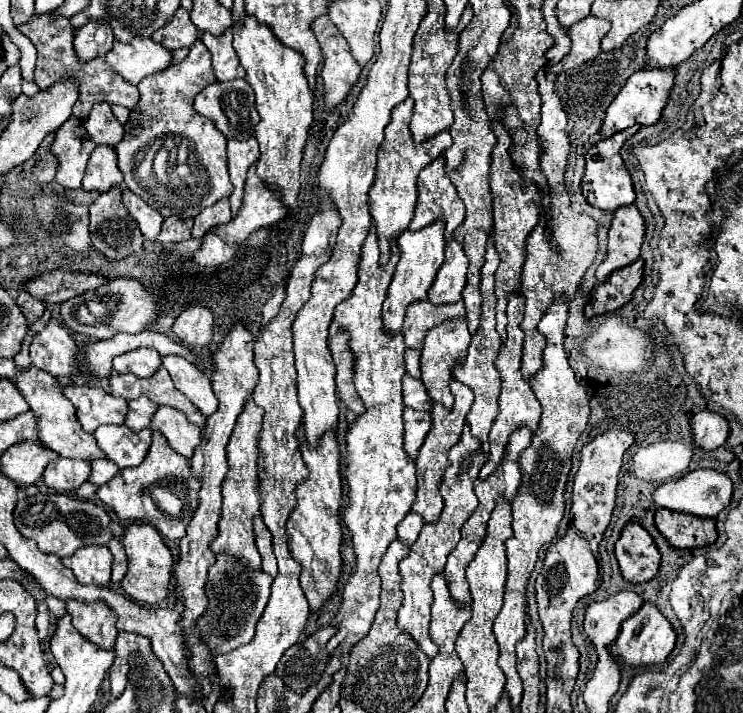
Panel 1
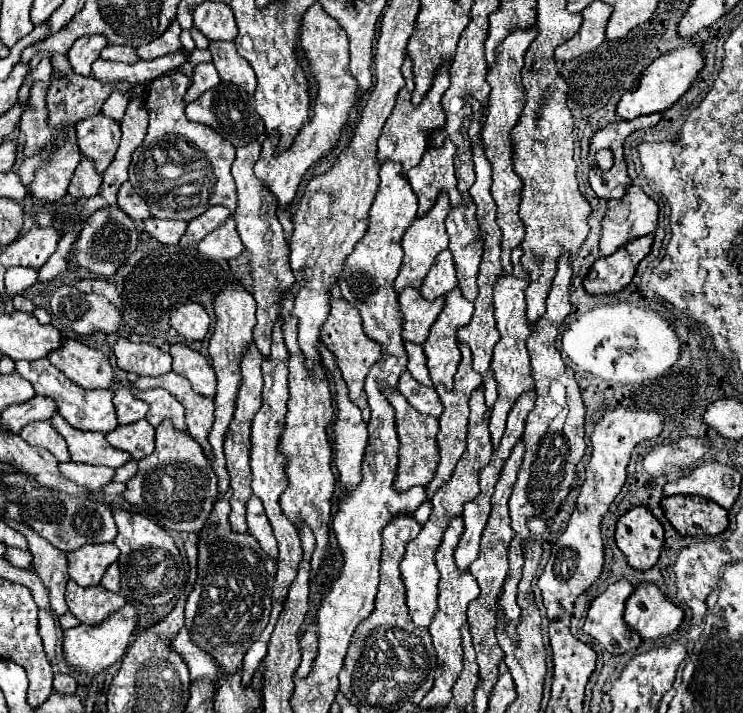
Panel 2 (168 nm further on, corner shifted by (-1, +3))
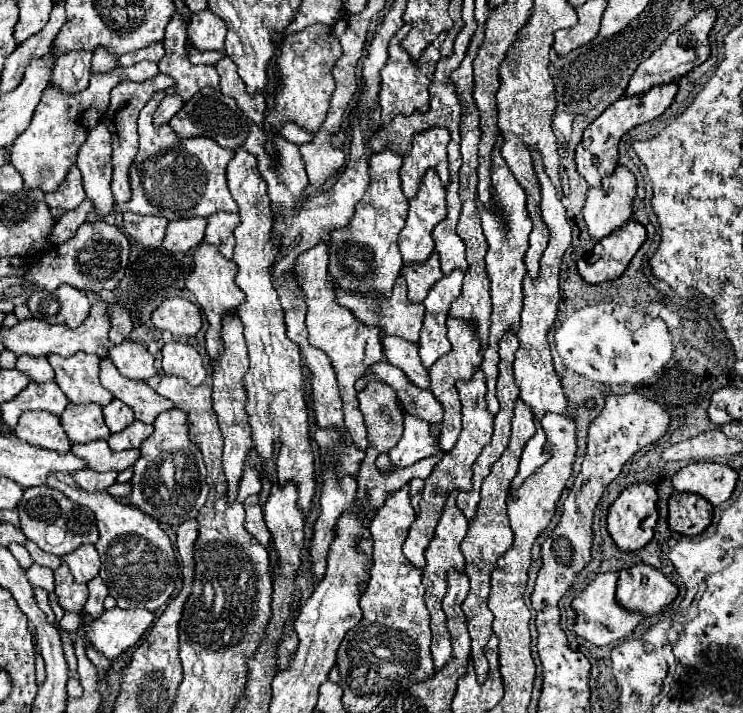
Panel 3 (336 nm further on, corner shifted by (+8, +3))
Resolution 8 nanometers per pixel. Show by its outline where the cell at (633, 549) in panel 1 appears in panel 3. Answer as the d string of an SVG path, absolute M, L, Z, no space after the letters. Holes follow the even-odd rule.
M648 482L630 484L628 488L622 490L622 494L616 498L616 502L610 506L610 512L608 512L608 532L612 534L618 548L634 552L644 548L652 540L654 526L658 520L656 506L658 506L658 490L654 484L648 484Z

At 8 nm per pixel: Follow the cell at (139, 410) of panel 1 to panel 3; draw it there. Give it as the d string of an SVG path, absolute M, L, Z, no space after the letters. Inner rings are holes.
M112 400L112 404L108 404L104 408L104 420L106 420L106 426L110 428L110 432L116 434L134 422L134 414L132 414L130 406L122 404L120 400Z

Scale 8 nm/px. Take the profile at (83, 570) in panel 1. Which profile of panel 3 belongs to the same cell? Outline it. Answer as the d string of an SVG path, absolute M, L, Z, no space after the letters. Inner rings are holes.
M84 544L66 554L64 562L70 566L70 572L78 584L90 582L94 576L98 576L100 570L100 556L92 544Z

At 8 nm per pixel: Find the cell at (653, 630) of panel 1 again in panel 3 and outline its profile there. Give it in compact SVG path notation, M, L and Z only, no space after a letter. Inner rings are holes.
M640 562L618 572L616 600L634 612L654 616L676 598L678 588L656 568Z

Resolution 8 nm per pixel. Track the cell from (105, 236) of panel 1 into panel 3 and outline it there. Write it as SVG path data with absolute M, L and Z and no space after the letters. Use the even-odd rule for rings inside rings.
M102 220L86 222L68 242L54 246L52 250L46 250L44 256L26 270L24 280L48 292L54 292L62 284L94 294L100 294L102 290L114 290L124 278L128 266L128 248L128 238L122 234L120 228L110 226Z

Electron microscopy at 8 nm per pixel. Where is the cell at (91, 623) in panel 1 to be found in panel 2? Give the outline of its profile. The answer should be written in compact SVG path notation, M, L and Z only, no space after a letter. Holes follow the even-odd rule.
M67 582L65 600L69 606L69 612L81 622L81 624L101 624L107 620L117 608L125 606L125 596L107 592L103 586L89 586L83 588L77 582Z

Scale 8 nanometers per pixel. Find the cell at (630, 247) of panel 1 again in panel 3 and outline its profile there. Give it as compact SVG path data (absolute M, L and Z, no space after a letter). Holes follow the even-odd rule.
M618 164L614 174L606 176L598 188L588 190L588 198L584 202L582 216L584 216L584 222L588 224L590 234L596 240L602 240L610 232L624 226L632 218L632 200L634 200L634 196L636 196L636 178L626 166Z

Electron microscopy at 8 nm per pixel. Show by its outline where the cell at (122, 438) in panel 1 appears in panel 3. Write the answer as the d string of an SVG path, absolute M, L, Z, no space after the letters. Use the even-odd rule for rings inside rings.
M132 422L128 428L124 428L118 434L112 434L108 438L108 444L114 452L122 452L122 450L130 450L130 448L140 448L140 444L152 434L154 426L144 424L144 422Z

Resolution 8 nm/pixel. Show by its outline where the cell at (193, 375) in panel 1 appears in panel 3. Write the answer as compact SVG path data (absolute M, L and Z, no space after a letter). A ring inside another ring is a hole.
M170 342L162 348L162 370L168 376L180 376L192 386L200 386L206 378L202 356L188 342Z

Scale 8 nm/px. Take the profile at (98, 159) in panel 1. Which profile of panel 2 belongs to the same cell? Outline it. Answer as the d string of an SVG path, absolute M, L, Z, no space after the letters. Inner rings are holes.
M83 158L71 178L69 194L75 198L81 198L81 196L89 198L99 192L101 184L103 184L103 176L99 176L99 172L95 172L95 162Z

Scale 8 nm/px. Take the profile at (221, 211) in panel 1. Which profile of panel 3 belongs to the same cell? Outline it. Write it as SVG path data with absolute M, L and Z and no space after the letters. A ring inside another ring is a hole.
M182 218L172 220L166 228L162 248L168 252L188 252L204 240L206 218Z

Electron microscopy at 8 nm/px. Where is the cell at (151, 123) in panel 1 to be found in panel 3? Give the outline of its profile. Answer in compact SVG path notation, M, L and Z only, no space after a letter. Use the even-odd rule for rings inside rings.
M164 92L154 94L154 98L140 112L140 150L130 168L132 198L130 202L118 206L116 212L130 210L136 214L166 216L168 220L180 220L190 216L208 218L216 212L238 212L238 206L226 186L226 166L234 158L234 150L222 148L208 138L180 140L168 124L160 128L152 126L154 110L164 96Z

